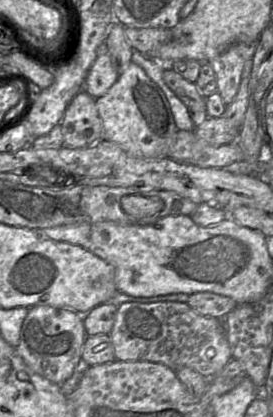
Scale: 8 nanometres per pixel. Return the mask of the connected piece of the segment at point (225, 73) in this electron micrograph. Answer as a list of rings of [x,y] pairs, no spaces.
[[[257,42],[235,43],[208,62],[216,74],[217,91],[226,106],[238,92],[245,63],[252,61]]]

